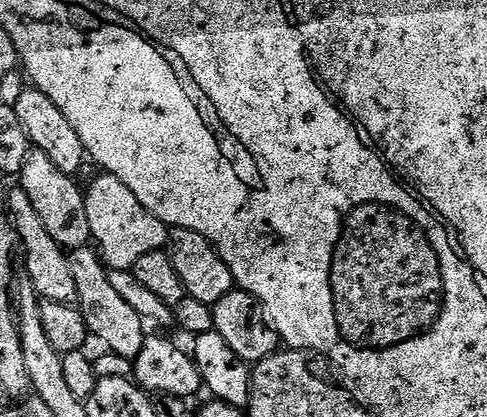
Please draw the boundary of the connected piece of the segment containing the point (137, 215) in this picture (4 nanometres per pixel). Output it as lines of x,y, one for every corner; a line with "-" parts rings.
101,173
85,193
87,217
101,259
111,271
129,271
146,254
161,251
170,240
170,230
150,214
117,176

